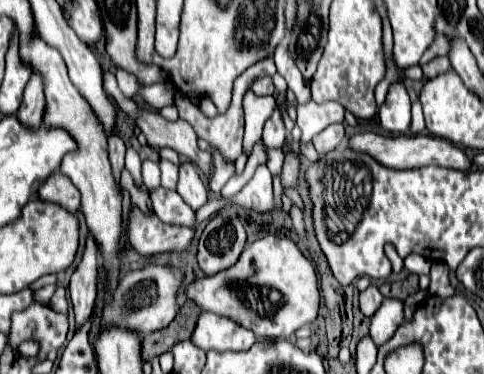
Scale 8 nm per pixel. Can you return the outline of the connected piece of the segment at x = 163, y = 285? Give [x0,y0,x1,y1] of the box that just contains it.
[103,265,185,335]

